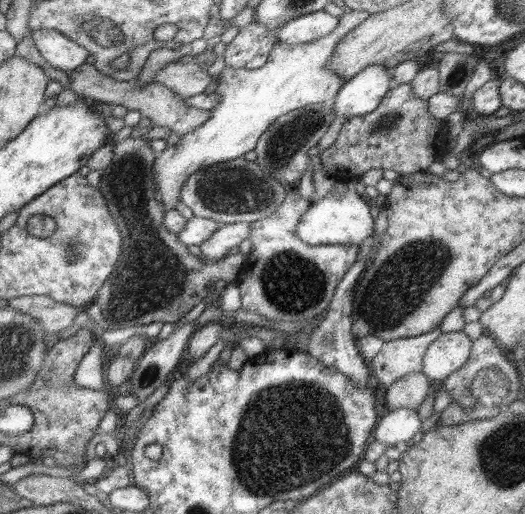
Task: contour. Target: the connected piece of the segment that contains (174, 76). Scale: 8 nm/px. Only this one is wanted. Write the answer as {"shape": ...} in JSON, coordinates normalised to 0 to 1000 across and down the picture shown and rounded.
{"shape":[[[343,115],[320,121],[309,128],[290,152],[290,161],[309,163],[345,187],[349,193],[362,191],[387,179],[398,160],[419,160],[419,152],[402,150],[392,136],[383,138],[381,121],[345,121]]]}

